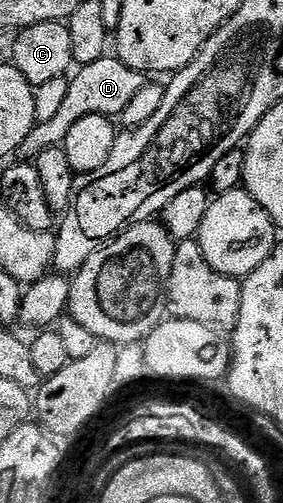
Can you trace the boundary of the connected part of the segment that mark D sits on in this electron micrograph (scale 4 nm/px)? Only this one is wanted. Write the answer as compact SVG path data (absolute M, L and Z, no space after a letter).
M107 56L96 60L92 64L81 67L77 71L79 74L71 77L70 87L64 102L60 105L57 113L53 114L52 120L39 122L28 132L28 137L24 139L24 144L20 144L17 157L22 160L33 160L38 157L44 148L62 146L66 141L68 132L72 132L72 124L84 116L93 114L105 114L107 116L121 116L124 108L128 108L132 96L142 86L145 86L148 78L141 70L130 70L117 56Z

